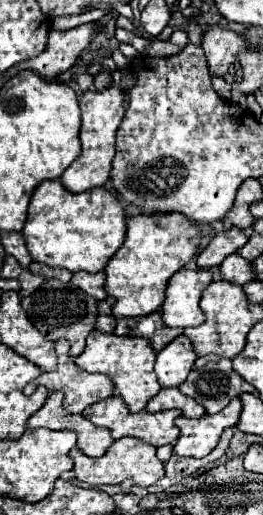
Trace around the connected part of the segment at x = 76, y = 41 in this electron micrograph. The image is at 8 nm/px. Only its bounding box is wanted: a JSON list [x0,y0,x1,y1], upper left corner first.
[16,23,94,77]

